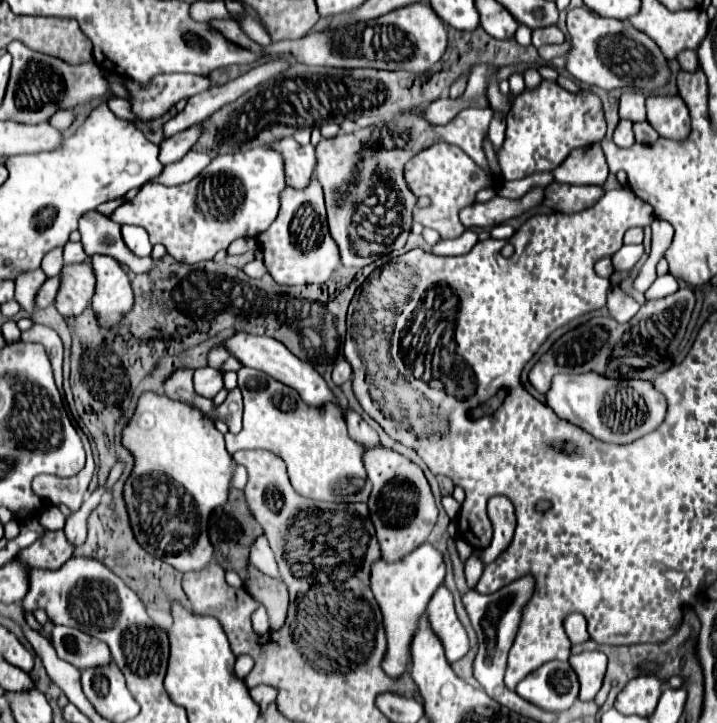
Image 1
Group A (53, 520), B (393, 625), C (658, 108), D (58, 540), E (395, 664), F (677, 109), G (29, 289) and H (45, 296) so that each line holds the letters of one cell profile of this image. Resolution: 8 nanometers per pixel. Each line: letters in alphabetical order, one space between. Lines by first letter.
A
B E
C F
D
G
H

